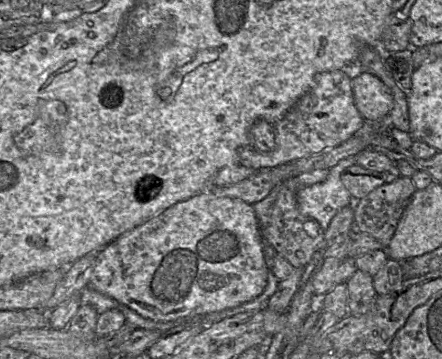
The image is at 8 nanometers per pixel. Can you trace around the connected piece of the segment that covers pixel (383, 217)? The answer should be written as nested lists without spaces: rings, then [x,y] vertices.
[[[399,176],[392,183],[384,183],[363,198],[354,201],[355,229],[371,235],[381,243],[383,249],[387,249],[402,214],[415,191],[416,187],[411,177]]]

